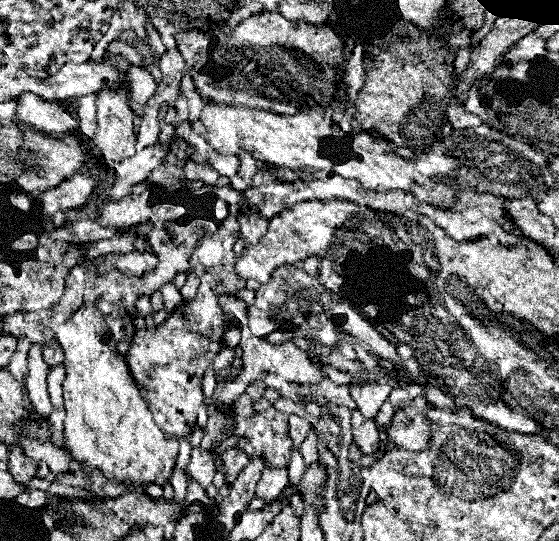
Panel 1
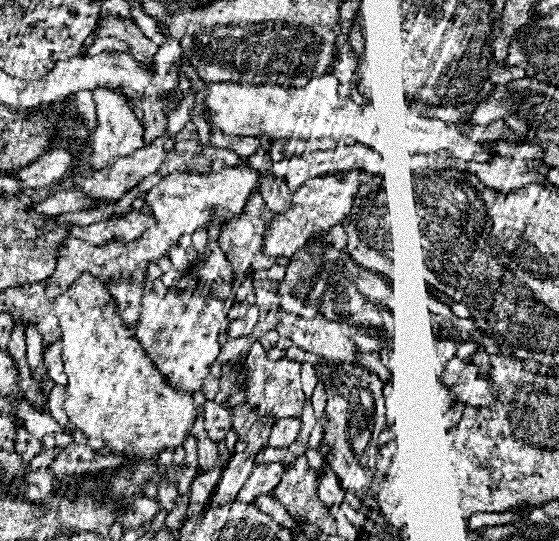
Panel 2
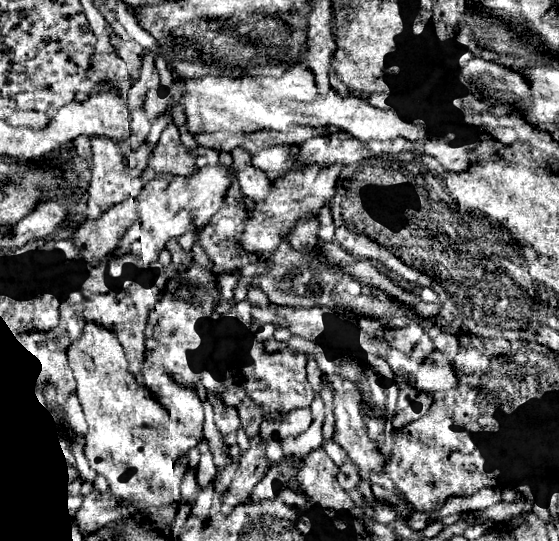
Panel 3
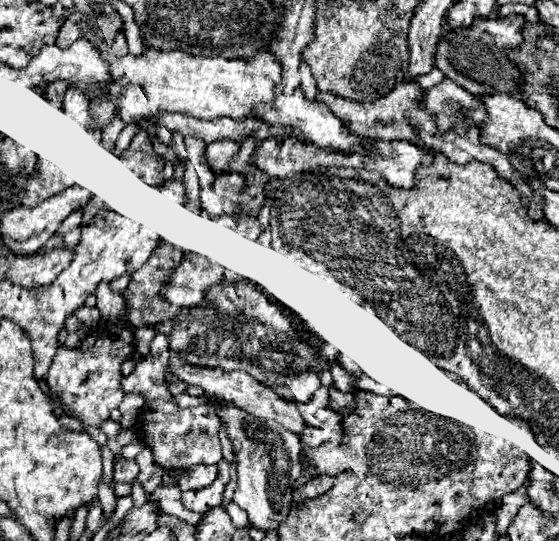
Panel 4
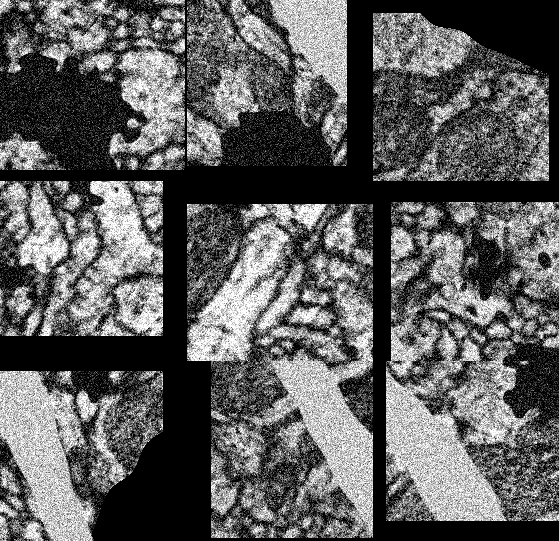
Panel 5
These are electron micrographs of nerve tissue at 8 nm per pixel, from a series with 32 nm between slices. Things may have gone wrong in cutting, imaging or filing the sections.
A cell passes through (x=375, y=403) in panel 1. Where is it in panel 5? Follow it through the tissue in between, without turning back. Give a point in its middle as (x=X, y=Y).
(x=400, y=243)

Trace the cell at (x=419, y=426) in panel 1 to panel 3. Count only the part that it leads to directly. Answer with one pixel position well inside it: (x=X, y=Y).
(x=437, y=374)

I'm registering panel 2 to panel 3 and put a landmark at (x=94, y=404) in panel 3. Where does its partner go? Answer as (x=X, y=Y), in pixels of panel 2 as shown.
(x=77, y=359)

